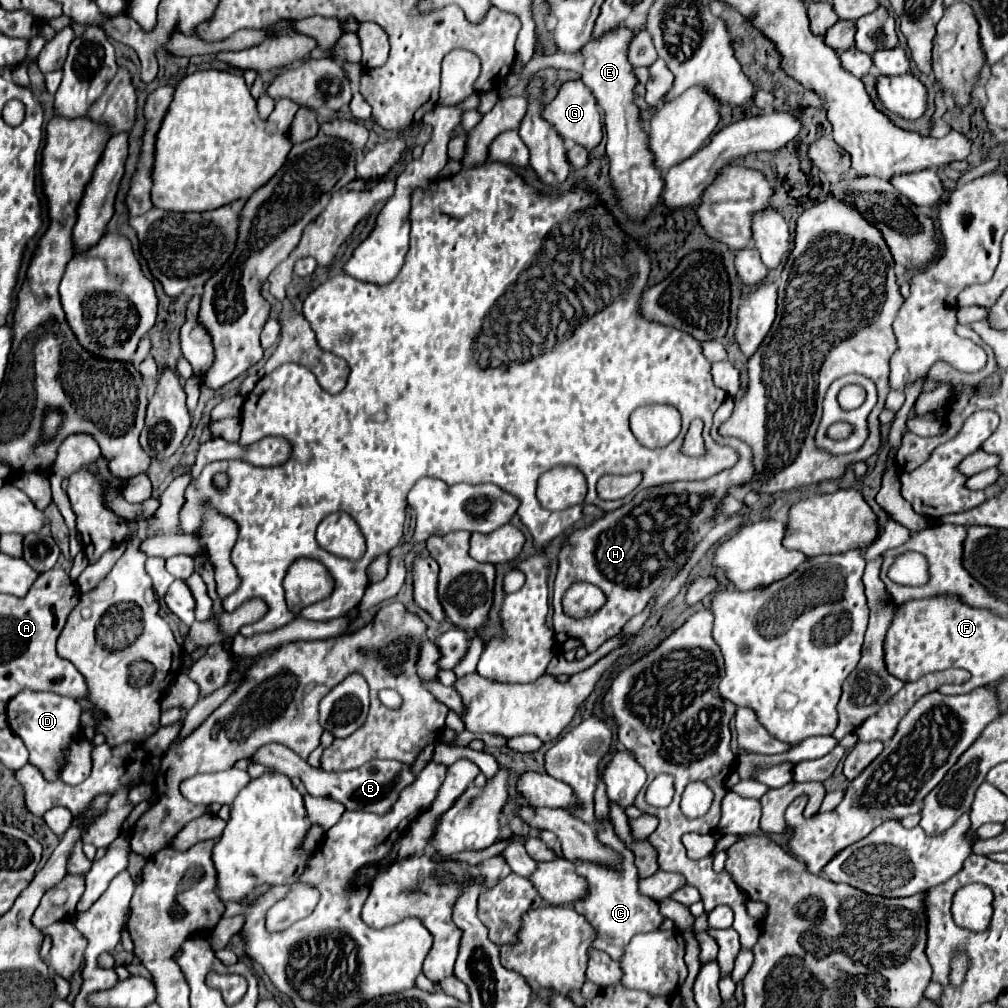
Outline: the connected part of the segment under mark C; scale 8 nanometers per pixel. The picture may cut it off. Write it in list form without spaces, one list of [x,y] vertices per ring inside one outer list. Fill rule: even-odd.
[[[601,822],[597,824],[597,838],[611,846],[613,850],[623,854],[623,874],[619,876],[617,870],[603,868],[599,864],[585,864],[585,862],[575,862],[577,864],[577,872],[581,876],[585,876],[587,884],[589,884],[589,896],[585,900],[579,900],[573,904],[573,908],[583,914],[589,924],[597,930],[597,938],[593,942],[593,946],[605,954],[609,954],[613,960],[621,960],[625,946],[629,944],[629,940],[639,934],[639,932],[653,932],[663,924],[663,916],[659,912],[659,902],[655,902],[649,896],[643,896],[639,892],[639,874],[637,868],[633,864],[633,852],[625,848],[625,844],[615,836],[615,830],[611,828],[611,822]]]

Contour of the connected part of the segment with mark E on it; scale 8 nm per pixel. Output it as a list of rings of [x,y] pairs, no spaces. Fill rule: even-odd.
[[[619,24],[611,32],[605,32],[601,38],[591,38],[585,48],[575,54],[555,52],[551,55],[534,56],[523,70],[522,79],[529,79],[544,68],[565,68],[581,74],[581,80],[591,88],[599,106],[605,114],[607,130],[607,156],[611,162],[611,180],[617,190],[619,204],[629,212],[635,222],[643,222],[651,208],[661,198],[663,174],[655,166],[653,154],[649,152],[649,132],[641,122],[641,110],[635,104],[635,86],[639,84],[633,74],[633,64],[629,62],[629,46],[635,38],[637,28]]]

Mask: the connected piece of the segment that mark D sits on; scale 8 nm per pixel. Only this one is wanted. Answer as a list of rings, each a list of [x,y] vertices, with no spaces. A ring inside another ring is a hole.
[[[25,690],[7,702],[7,724],[25,742],[29,750],[29,762],[39,766],[47,780],[57,780],[57,770],[63,764],[69,742],[77,740],[81,732],[81,706],[67,696]]]

